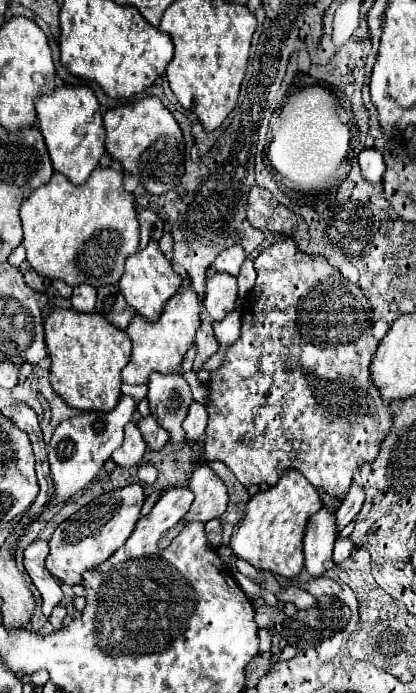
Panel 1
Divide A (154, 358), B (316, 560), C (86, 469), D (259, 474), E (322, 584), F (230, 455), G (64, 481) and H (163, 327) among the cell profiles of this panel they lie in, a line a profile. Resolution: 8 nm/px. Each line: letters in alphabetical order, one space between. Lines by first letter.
A H
B
C G
D F
E

